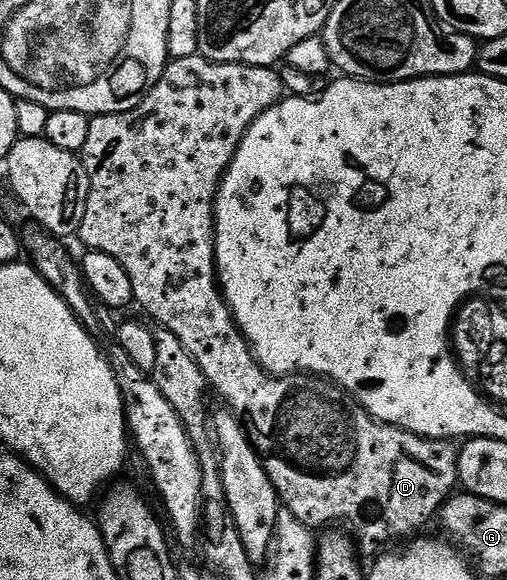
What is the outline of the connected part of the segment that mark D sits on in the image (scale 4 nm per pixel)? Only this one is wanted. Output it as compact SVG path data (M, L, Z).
M199 54L183 59L170 59L166 65L166 72L160 77L160 81L156 81L152 90L142 98L139 107L133 107L130 111L115 115L93 116L88 129L88 141L84 141L84 149L80 153L82 166L85 167L86 174L90 177L90 192L84 209L84 221L80 225L77 238L82 239L83 248L103 251L116 257L116 261L120 261L120 265L124 265L124 273L128 273L128 277L132 281L134 303L137 306L142 306L158 322L157 326L161 330L171 331L180 341L180 345L184 345L184 349L188 349L188 353L204 373L207 384L213 390L214 387L218 390L219 395L226 401L225 406L242 420L246 430L250 432L250 441L258 450L264 469L279 493L281 506L289 514L294 515L296 521L300 521L311 529L319 529L318 527L326 529L331 525L345 525L352 532L353 538L360 544L361 550L365 554L367 551L370 557L374 557L383 549L389 548L386 546L393 539L409 540L415 534L413 531L417 527L424 526L433 515L435 518L439 514L442 504L455 494L460 483L458 477L459 448L451 440L422 439L416 433L382 423L379 419L373 419L337 383L325 377L305 373L281 377L269 375L258 363L254 352L250 350L250 343L242 335L242 330L238 328L238 322L234 320L230 306L226 303L226 298L222 296L218 282L218 266L214 260L214 200L218 198L218 187L222 184L222 178L225 177L231 161L234 160L236 149L246 136L246 130L264 112L272 109L284 98L282 79L276 72L274 67L250 67L247 63L214 63Z

